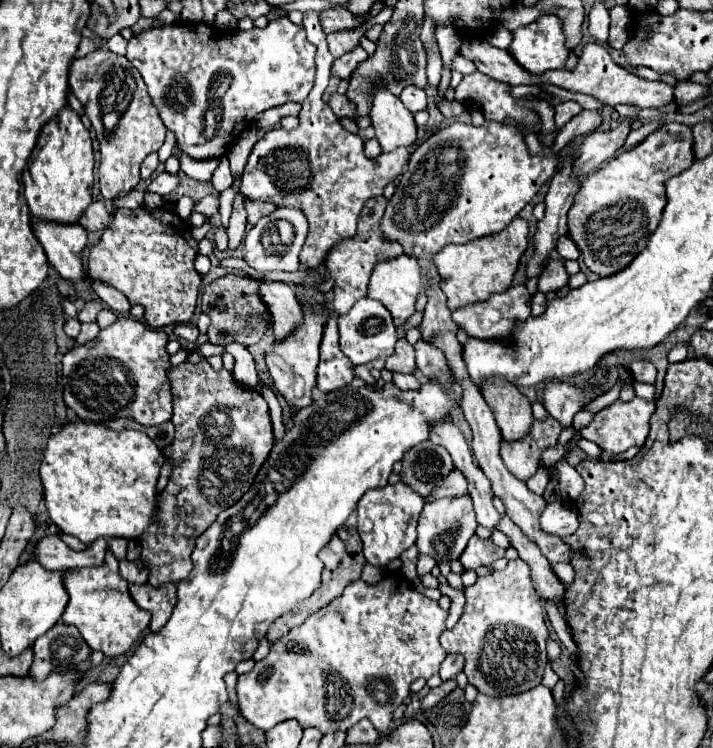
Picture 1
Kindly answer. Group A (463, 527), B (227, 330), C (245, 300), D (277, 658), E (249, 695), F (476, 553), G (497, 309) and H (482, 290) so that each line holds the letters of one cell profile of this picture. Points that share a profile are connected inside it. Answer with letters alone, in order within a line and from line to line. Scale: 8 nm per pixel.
A
B C
D E
F
G
H

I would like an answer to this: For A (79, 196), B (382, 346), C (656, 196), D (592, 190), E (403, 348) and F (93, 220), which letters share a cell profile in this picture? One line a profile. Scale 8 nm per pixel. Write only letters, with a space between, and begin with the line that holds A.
A
B
C D
E
F

